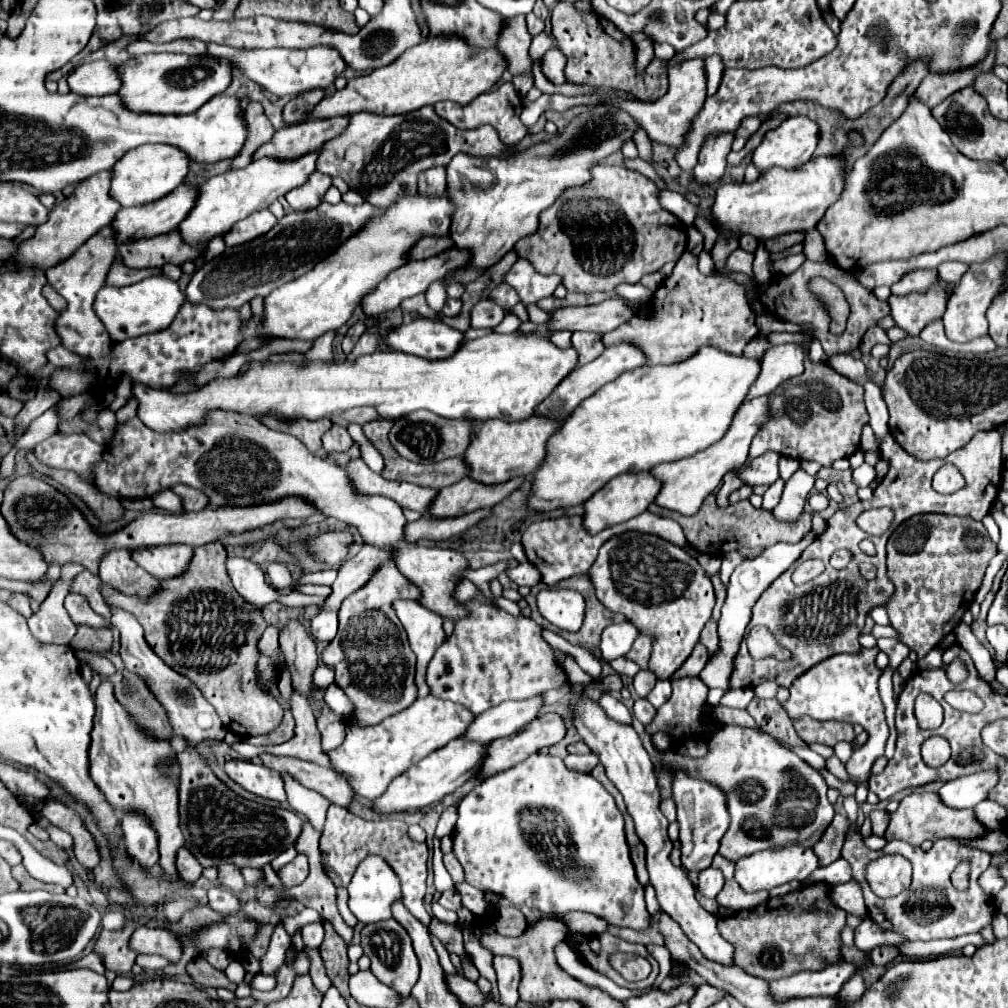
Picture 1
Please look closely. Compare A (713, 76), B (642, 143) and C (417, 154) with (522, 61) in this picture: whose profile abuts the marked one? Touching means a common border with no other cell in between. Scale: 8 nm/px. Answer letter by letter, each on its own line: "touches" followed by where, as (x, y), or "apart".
A: apart
B: apart
C: apart

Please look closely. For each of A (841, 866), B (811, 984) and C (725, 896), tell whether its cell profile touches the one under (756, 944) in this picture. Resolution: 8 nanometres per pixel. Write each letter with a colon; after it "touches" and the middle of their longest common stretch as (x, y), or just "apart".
A: touches (822, 880)
B: touches (806, 970)
C: touches (752, 907)

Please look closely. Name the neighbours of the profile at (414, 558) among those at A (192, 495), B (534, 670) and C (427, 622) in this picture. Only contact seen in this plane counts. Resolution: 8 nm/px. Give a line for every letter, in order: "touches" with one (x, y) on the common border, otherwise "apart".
A: touches (192, 487)
B: touches (466, 616)
C: touches (430, 609)

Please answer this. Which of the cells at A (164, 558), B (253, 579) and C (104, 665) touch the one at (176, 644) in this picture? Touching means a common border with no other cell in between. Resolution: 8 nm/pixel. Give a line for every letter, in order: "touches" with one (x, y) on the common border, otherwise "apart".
A: touches (184, 572)
B: touches (236, 589)
C: apart

